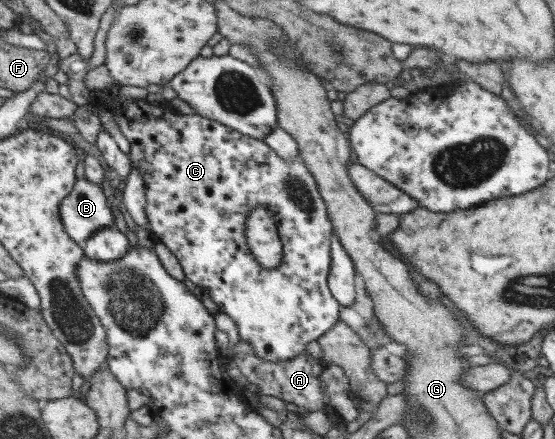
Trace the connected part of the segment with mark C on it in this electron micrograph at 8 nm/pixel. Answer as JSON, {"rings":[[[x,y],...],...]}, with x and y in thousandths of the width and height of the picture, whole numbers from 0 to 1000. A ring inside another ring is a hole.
{"rings":[[[211,212],[205,216],[178,219],[175,230],[168,232],[175,253],[182,248],[196,248],[202,260],[202,269],[216,301],[229,314],[238,333],[238,346],[234,346],[236,367],[241,383],[245,383],[256,401],[263,419],[263,490],[267,490],[267,510],[272,528],[286,551],[292,551],[321,592],[333,629],[353,649],[364,654],[373,665],[384,686],[396,702],[393,711],[404,713],[418,727],[427,740],[427,754],[434,774],[443,774],[458,802],[472,815],[472,820],[483,820],[483,825],[512,825],[512,820],[532,820],[533,811],[541,811],[544,802],[551,802],[555,784],[580,770],[587,756],[598,752],[598,745],[614,729],[614,692],[611,683],[605,683],[598,661],[593,651],[593,626],[596,624],[598,601],[598,538],[604,522],[600,519],[598,501],[591,492],[591,465],[587,456],[580,451],[577,442],[577,428],[569,410],[562,403],[562,396],[555,390],[551,369],[544,355],[530,360],[523,374],[505,360],[505,351],[486,337],[486,330],[477,321],[465,319],[465,314],[454,314],[443,310],[422,292],[411,289],[407,282],[396,282],[389,273],[375,273],[355,260],[332,264],[332,260],[319,257],[315,253],[295,251],[286,255],[281,244],[267,235],[263,228],[223,228],[220,219]],[[465,467],[483,467],[490,483],[497,485],[497,513],[501,513],[501,528],[505,531],[505,544],[512,554],[512,588],[508,601],[494,615],[483,615],[483,610],[472,610],[468,597],[461,597],[458,588],[458,574],[450,569],[447,560],[447,542],[443,542],[443,499],[447,499],[447,485],[465,472]]]}

